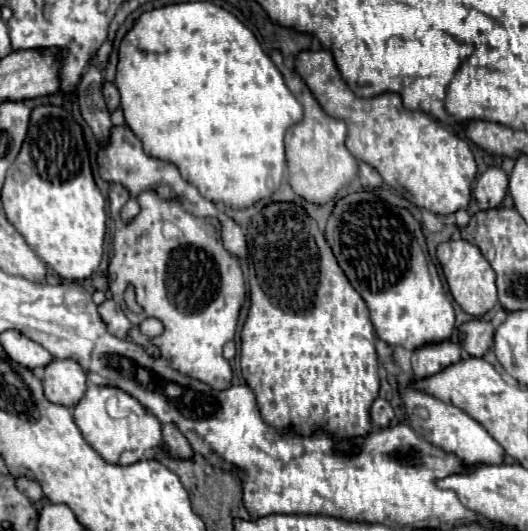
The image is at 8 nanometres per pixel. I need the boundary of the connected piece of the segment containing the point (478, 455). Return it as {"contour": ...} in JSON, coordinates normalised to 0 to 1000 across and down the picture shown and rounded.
{"contour":[[[761,729],[758,744],[761,744],[765,766],[769,766],[777,800],[795,823],[811,827],[826,842],[841,842],[841,849],[864,853],[871,864],[879,864],[883,872],[894,872],[894,876],[905,876],[905,872],[947,876],[951,872],[955,846],[924,819],[924,812],[909,797],[902,797],[875,770],[867,770],[860,763],[848,763],[848,759],[841,759],[841,755],[803,740],[803,736],[780,733],[780,729]]]}

